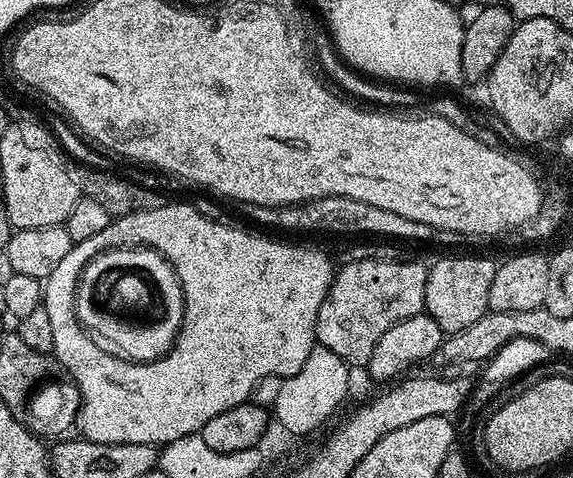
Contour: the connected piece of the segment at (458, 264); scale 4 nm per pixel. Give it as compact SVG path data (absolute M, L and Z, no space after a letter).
M444 257L441 261L431 262L426 279L424 312L438 323L445 335L462 331L470 327L470 323L478 323L478 319L489 312L488 296L496 266L497 262L488 257Z

